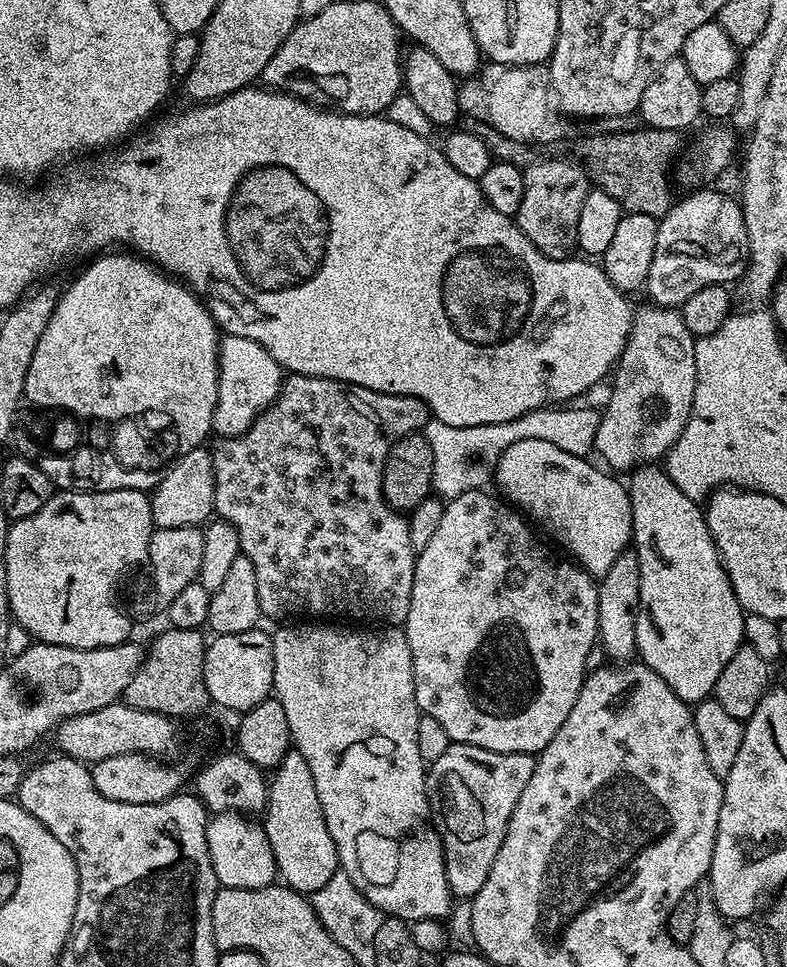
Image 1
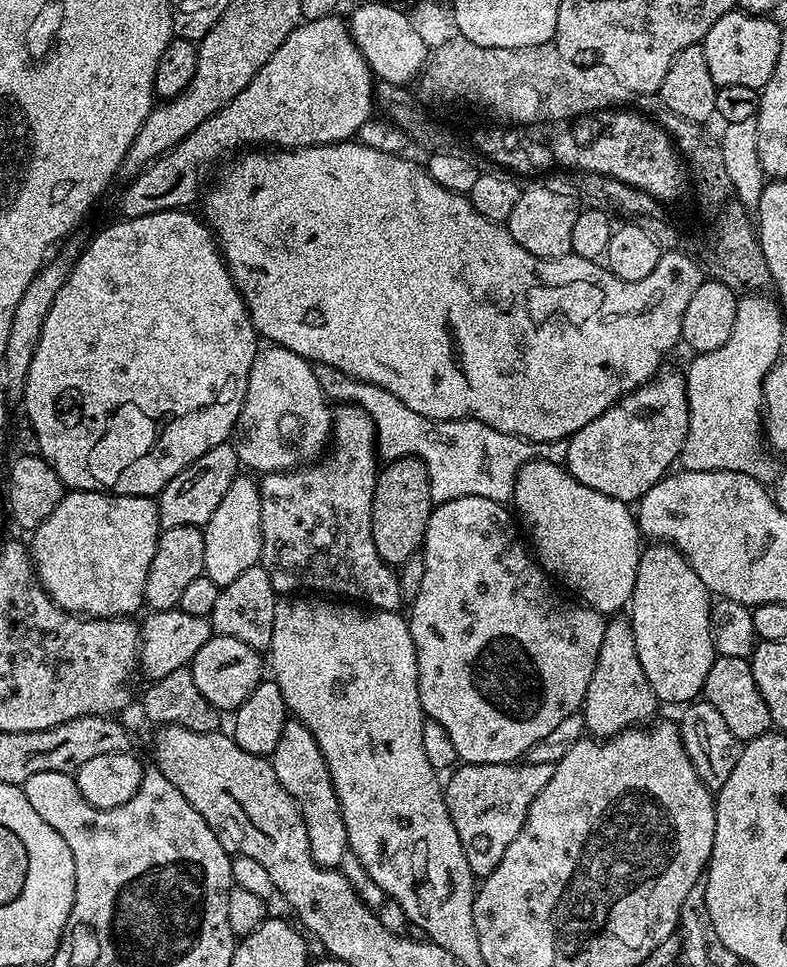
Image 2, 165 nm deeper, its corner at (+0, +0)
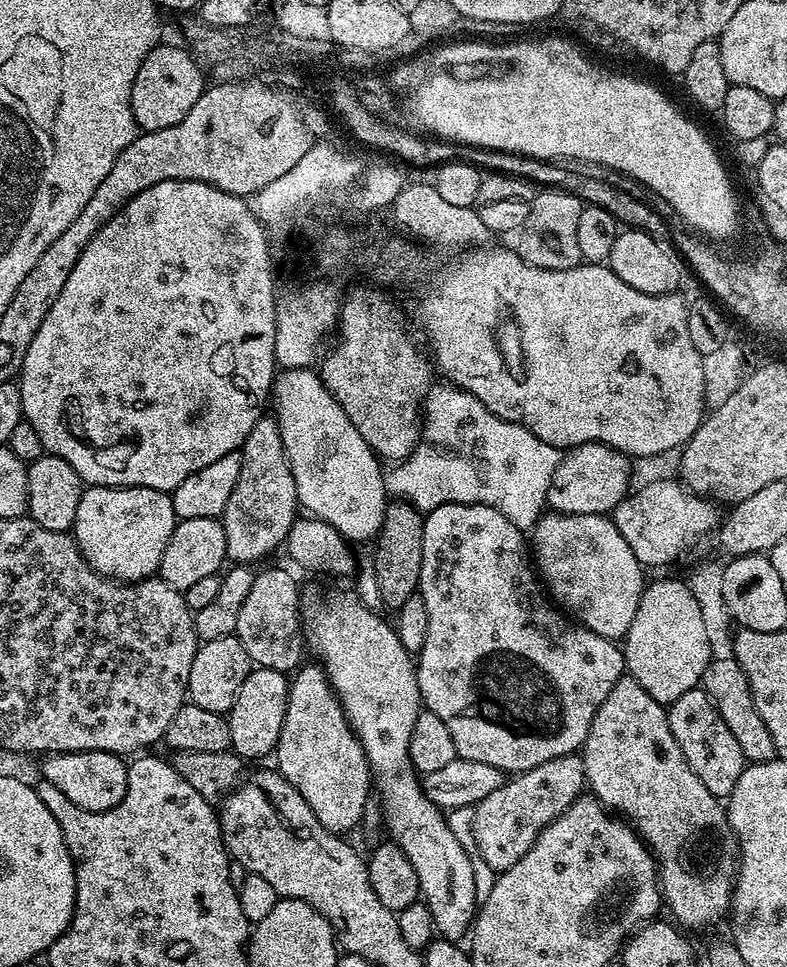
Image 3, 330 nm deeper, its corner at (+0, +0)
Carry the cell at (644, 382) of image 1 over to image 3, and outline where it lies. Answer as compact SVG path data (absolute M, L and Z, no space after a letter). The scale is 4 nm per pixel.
M580 444L561 455L550 478L547 507L568 514L611 513L623 502L630 491L628 479L632 476L629 457L605 444Z

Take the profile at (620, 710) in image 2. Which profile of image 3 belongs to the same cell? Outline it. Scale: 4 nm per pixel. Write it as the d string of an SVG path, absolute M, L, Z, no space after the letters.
M621 676L590 722L582 759L584 778L590 792L592 788L591 795L605 808L615 810L631 821L635 831L654 853L663 903L681 920L679 923L692 926L712 924L723 912L725 915L732 903L732 889L738 871L738 841L728 825L725 805L710 794L706 786L702 786L698 774L690 770L682 746L674 742L665 705L650 698L650 694L646 694L646 690L642 690L640 683L631 676Z

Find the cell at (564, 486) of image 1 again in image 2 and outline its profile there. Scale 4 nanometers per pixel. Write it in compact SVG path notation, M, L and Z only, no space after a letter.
M533 458L522 466L522 470L518 470L511 503L516 504L515 515L526 533L530 548L532 543L531 551L535 559L549 577L557 581L560 579L569 588L569 593L577 592L572 594L598 613L616 614L619 613L616 612L619 608L629 607L638 574L642 533L639 524L636 523L633 509L628 509L631 507L625 501L610 498L610 494L602 494L590 486L582 486L582 482L571 476L563 463Z

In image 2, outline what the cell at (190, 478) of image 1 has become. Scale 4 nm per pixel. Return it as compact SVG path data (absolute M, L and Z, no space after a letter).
M225 442L206 450L202 458L190 462L177 476L170 478L167 486L158 494L158 524L161 529L174 526L194 526L200 528L214 514L218 502L230 490L230 482L241 471L242 465L235 447Z

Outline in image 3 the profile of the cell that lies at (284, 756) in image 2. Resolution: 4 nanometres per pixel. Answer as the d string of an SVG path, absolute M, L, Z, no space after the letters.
M301 667L291 677L286 718L274 753L275 767L306 798L306 806L314 810L314 818L328 832L348 834L360 822L370 793L368 759L323 669L315 667Z

